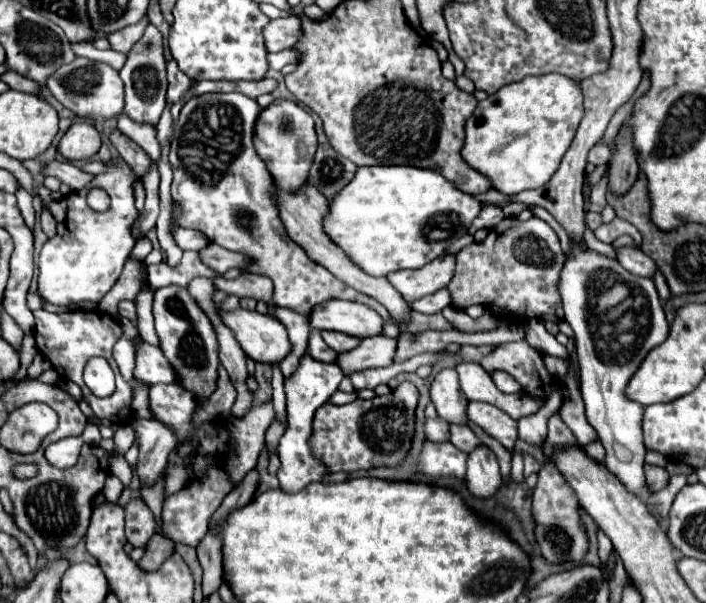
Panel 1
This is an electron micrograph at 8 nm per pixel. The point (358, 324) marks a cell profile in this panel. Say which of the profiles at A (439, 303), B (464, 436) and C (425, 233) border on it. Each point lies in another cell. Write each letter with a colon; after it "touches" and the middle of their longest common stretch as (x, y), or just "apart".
A: apart
B: apart
C: apart

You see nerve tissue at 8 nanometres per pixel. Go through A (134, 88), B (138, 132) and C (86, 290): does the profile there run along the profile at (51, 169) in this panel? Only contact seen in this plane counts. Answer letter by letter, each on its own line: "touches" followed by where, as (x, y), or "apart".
A: apart
B: apart
C: touches (80, 189)

